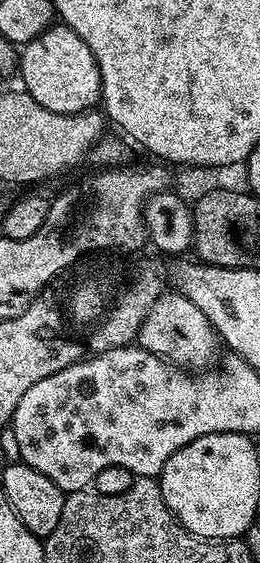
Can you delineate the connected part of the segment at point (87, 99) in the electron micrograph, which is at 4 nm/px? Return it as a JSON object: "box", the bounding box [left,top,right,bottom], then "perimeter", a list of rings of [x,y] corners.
{"box":[17,25,102,115],"perimeter":[[[52,25],[40,33],[40,37],[25,43],[20,51],[17,70],[22,75],[24,90],[52,113],[75,115],[99,106],[102,82],[96,57],[92,57],[92,49],[88,49],[88,45],[84,45],[70,27]]]}

